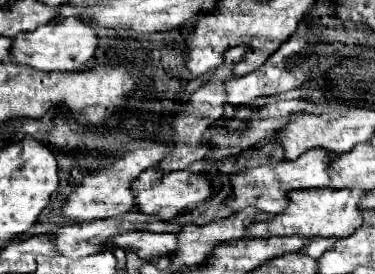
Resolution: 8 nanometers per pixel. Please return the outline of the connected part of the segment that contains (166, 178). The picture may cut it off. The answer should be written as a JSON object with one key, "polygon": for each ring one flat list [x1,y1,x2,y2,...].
{"polygon":[[150,167,146,171,140,173,140,177,132,183,132,189,136,193,136,207,142,213,154,213,160,215,164,221,174,219,176,215,180,215,182,211,192,209,194,205,202,205,206,199,212,197,212,183,208,179,208,175,204,173,194,173,188,169,182,171,170,171,164,173,158,167]]}

